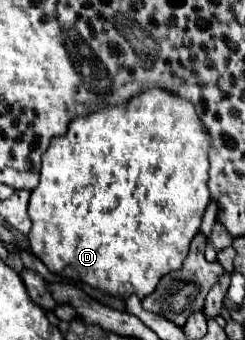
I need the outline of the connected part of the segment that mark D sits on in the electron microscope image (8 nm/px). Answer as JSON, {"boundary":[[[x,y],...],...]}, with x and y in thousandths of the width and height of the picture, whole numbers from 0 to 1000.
{"boundary":[[[608,262],[584,279],[543,285],[543,297],[510,309],[420,321],[355,344],[306,344],[282,368],[282,385],[265,397],[216,403],[200,421],[200,438],[176,450],[167,532],[151,556],[127,562],[127,585],[118,585],[118,638],[135,662],[110,697],[118,697],[127,744],[151,762],[167,762],[216,809],[241,809],[257,821],[290,821],[314,832],[355,832],[363,844],[404,850],[412,862],[461,868],[478,879],[518,879],[535,868],[559,868],[567,879],[584,879],[616,868],[665,809],[739,791],[747,762],[771,744],[771,715],[812,685],[820,638],[837,626],[837,609],[861,591],[853,550],[845,550],[845,515],[853,515],[845,450],[853,450],[853,391],[837,385],[837,374],[820,374],[820,356],[804,350],[804,332],[788,326],[788,309],[755,303],[755,291],[722,291],[690,279],[690,268]]]}

